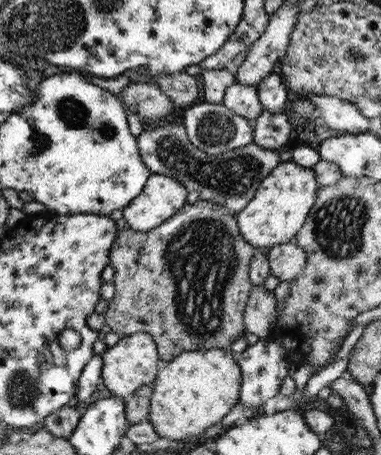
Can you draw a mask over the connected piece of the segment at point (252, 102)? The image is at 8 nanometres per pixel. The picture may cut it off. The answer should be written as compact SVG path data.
M236 81L225 91L223 105L249 121L253 121L264 111L257 87Z

